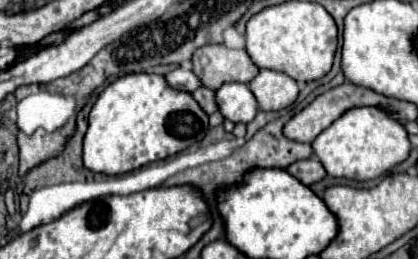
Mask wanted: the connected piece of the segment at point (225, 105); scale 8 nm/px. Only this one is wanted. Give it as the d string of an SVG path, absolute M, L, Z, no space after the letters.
M223 83L215 91L221 115L233 123L249 123L257 115L257 99L245 83Z

